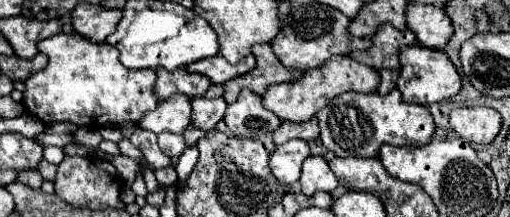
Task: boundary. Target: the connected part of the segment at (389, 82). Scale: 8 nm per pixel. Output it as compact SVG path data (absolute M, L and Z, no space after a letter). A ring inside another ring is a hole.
M383 69L383 71L379 71L379 75L381 75L381 85L379 85L377 93L379 93L379 95L387 95L389 91L395 89L397 79L399 79L399 71L397 71L397 69L395 69L395 71Z

